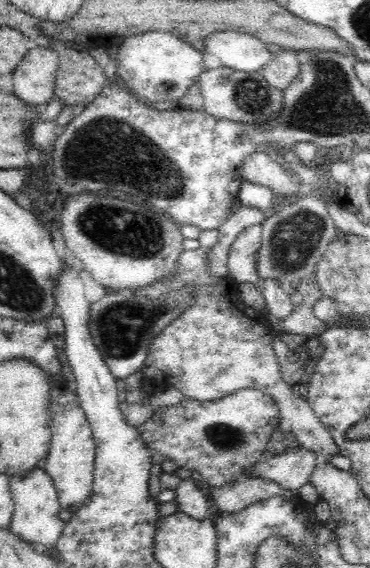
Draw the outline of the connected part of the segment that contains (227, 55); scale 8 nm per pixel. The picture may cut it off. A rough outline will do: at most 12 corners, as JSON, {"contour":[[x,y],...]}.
{"contour":[[215,31],[205,50],[221,65],[259,71],[272,52],[247,32]]}

